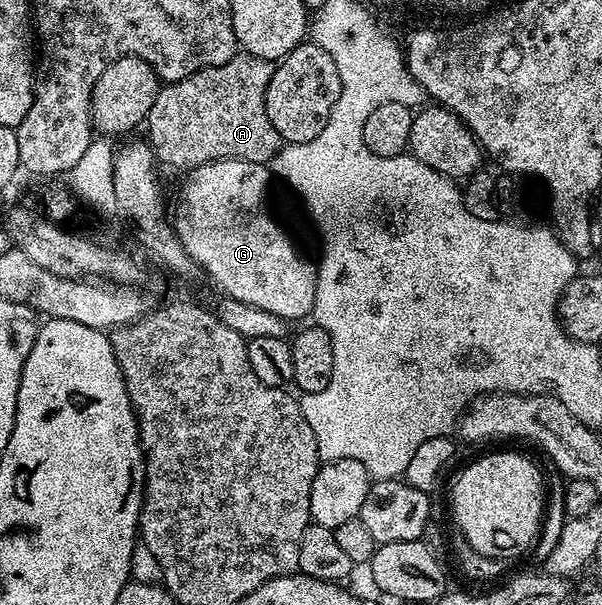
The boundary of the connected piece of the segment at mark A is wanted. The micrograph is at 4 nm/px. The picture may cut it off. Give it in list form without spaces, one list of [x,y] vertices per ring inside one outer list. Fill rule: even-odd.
[[[240,51],[229,62],[172,84],[164,83],[145,121],[146,139],[160,165],[190,170],[214,160],[244,160],[270,165],[281,141],[265,110],[265,90],[275,64]]]

